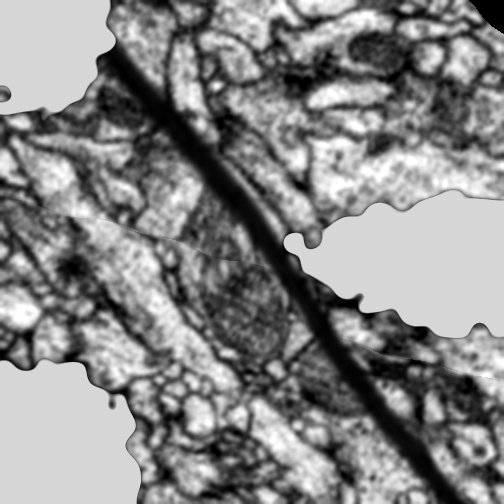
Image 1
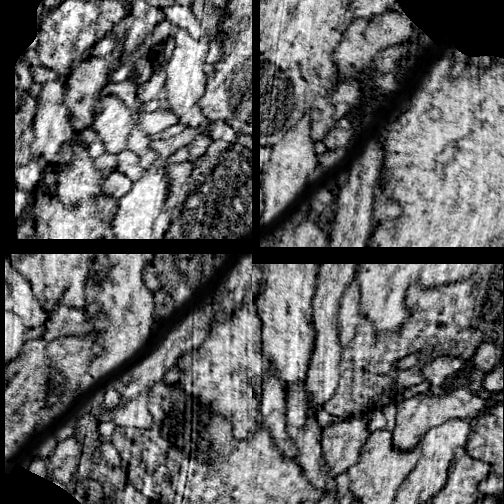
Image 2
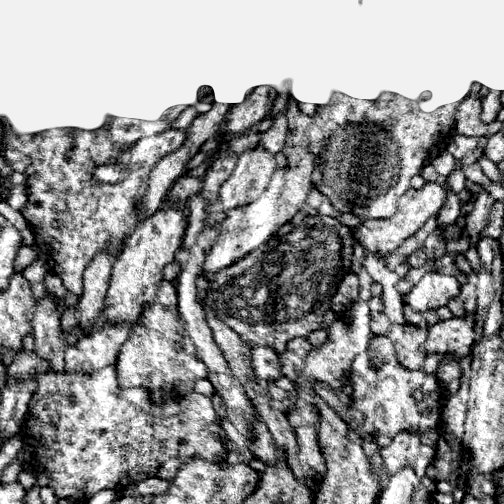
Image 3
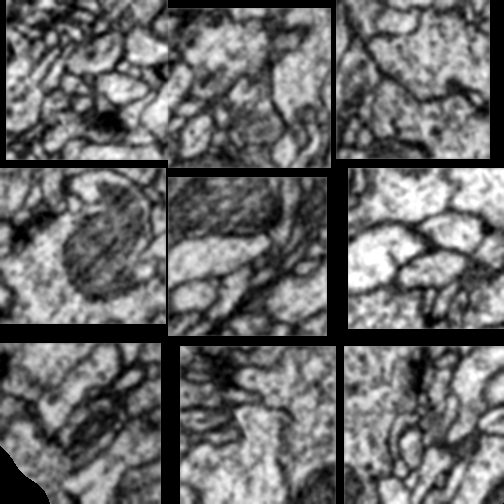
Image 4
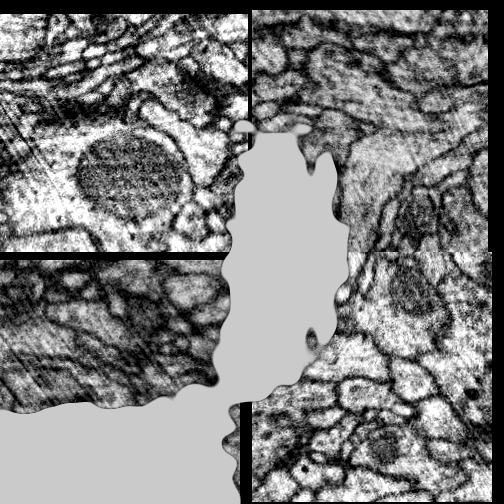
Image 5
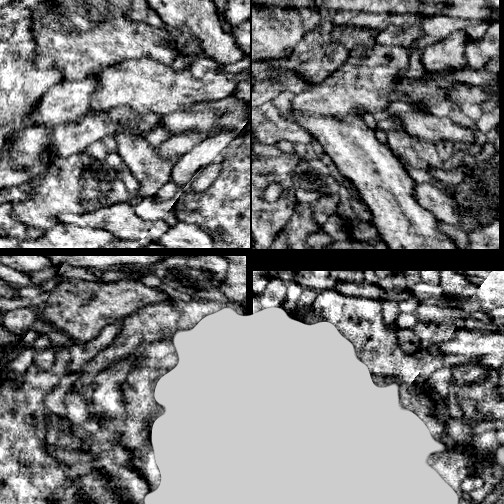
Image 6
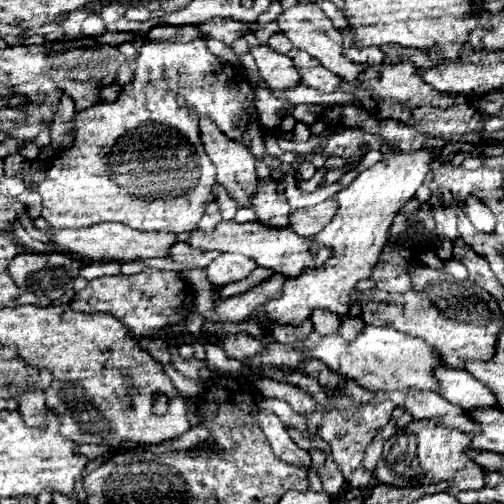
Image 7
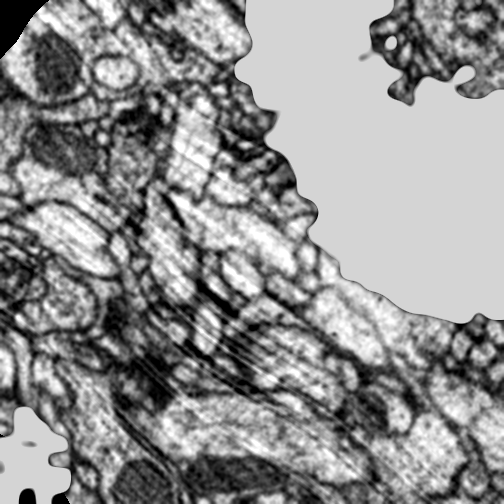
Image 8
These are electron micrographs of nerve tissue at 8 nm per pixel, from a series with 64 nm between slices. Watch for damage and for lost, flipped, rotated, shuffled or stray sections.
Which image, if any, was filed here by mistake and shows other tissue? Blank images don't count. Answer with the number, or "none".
none

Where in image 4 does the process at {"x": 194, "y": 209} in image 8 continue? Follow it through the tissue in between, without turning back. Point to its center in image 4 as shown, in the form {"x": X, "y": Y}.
{"x": 214, "y": 255}

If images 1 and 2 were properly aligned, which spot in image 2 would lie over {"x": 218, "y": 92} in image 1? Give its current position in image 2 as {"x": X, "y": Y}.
{"x": 328, "y": 413}

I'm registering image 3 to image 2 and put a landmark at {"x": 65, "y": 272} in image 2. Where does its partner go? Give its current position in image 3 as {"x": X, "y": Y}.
{"x": 389, "y": 394}

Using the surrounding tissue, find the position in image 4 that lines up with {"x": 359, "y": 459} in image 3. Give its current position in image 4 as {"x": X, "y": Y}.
{"x": 278, "y": 27}

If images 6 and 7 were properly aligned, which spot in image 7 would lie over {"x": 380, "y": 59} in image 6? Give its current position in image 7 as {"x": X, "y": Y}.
{"x": 377, "y": 75}

